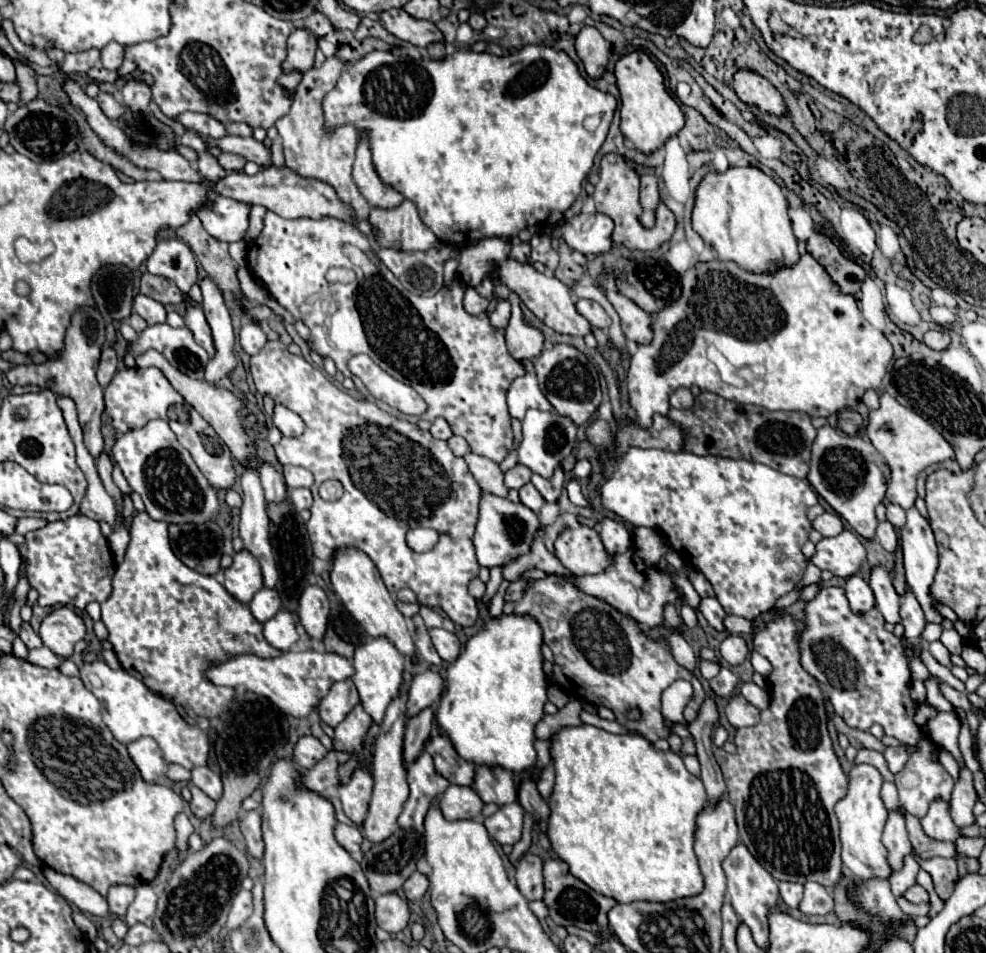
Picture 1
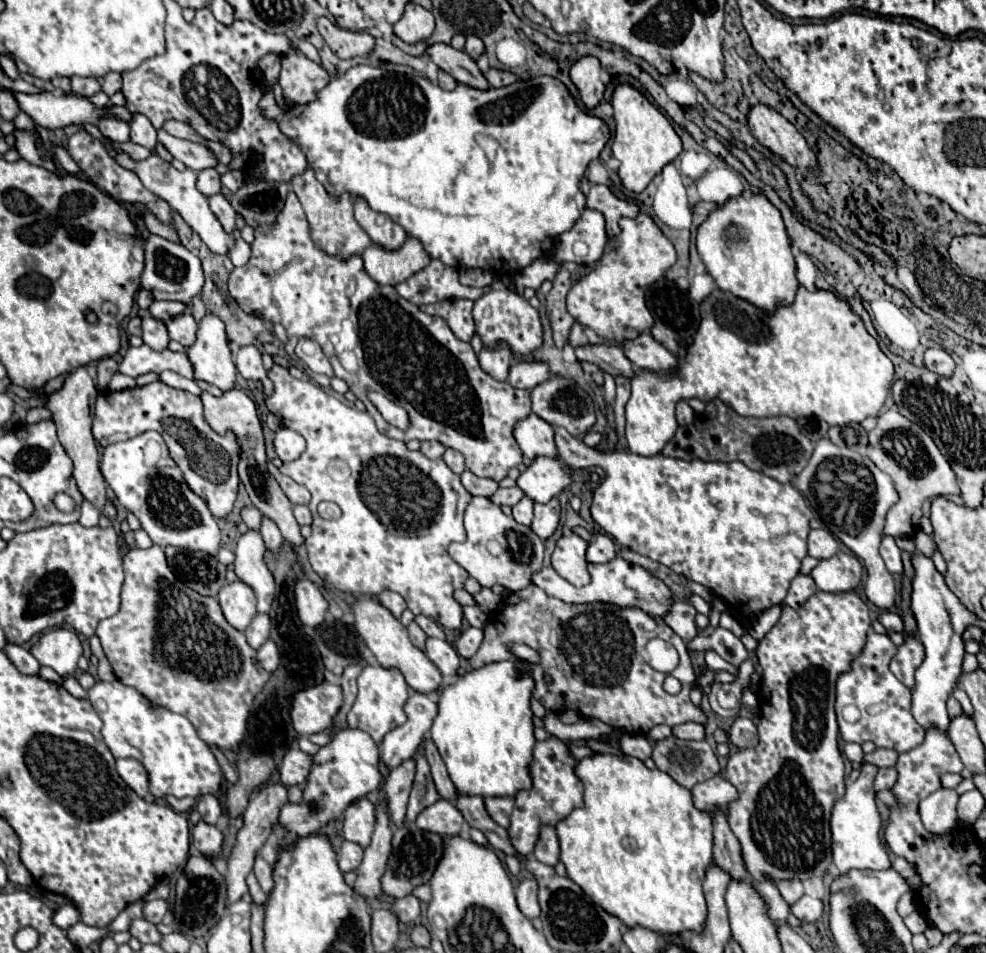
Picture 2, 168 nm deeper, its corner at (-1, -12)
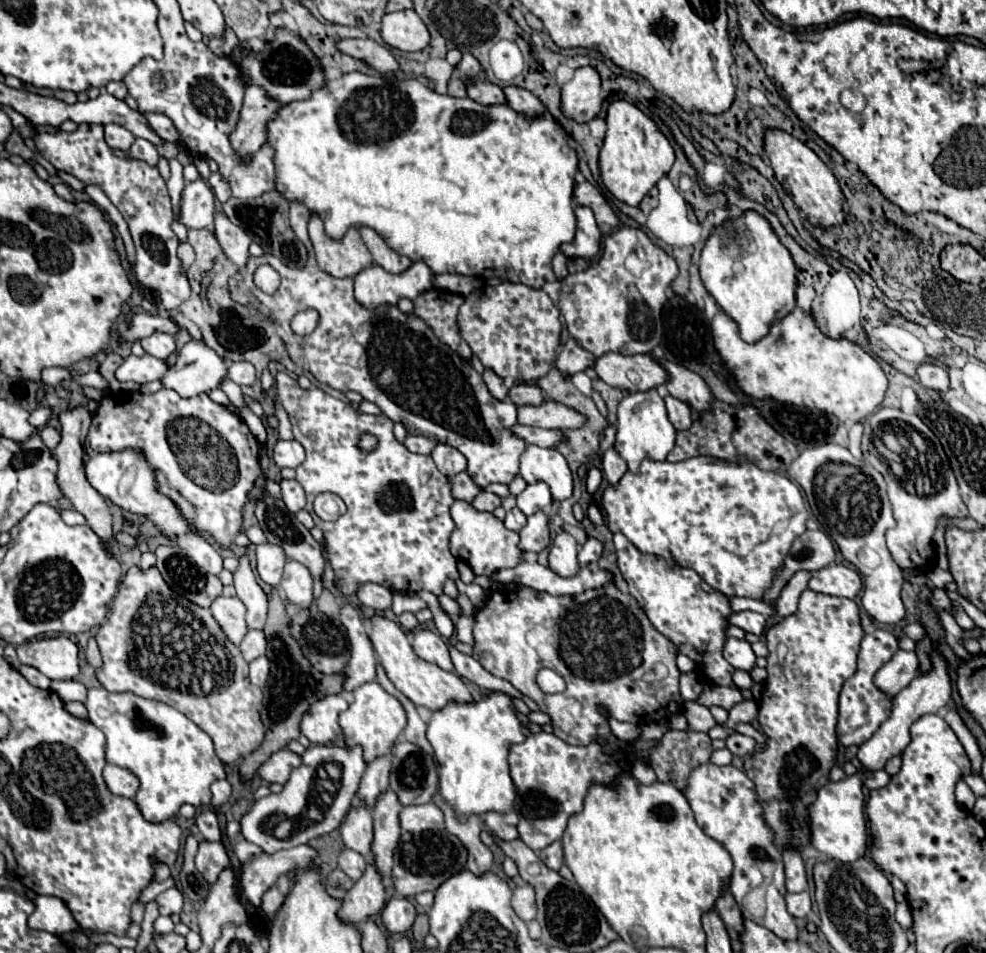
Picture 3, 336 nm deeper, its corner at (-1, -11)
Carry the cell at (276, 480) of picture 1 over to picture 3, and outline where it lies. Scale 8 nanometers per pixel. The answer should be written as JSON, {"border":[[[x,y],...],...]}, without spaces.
{"border":[[[265,541],[257,545],[257,573],[265,583],[279,587],[285,563],[287,555],[285,551],[281,551],[281,547],[277,547],[277,543]]]}

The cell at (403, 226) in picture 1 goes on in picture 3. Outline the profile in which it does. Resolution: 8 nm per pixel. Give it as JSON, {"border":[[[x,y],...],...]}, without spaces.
{"border":[[[413,261],[401,275],[381,271],[377,263],[355,275],[355,297],[361,305],[371,309],[383,303],[397,303],[401,297],[415,299],[431,287],[431,271],[425,261]]]}

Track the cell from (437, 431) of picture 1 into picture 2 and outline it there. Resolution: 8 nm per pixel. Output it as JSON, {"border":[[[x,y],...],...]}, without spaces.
{"border":[[[435,440],[433,442],[421,442],[421,448],[419,448],[427,458],[441,458],[441,454],[445,452],[445,446],[443,444],[437,444]]]}

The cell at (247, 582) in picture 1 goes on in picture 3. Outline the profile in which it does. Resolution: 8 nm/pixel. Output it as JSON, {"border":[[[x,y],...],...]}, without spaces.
{"border":[[[219,595],[213,601],[213,605],[211,605],[211,613],[217,619],[217,623],[221,625],[221,629],[227,633],[227,637],[235,645],[239,645],[241,639],[247,633],[247,627],[245,627],[245,605],[241,603],[241,599]]]}

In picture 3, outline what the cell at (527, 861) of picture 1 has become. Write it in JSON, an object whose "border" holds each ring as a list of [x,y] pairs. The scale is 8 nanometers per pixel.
{"border":[[[521,885],[513,891],[513,899],[511,899],[511,907],[513,911],[523,919],[523,921],[531,921],[537,915],[537,905],[535,905],[535,891],[531,885]]]}

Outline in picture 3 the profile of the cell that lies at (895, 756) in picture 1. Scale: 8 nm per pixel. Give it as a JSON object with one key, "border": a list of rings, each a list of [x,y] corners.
{"border":[[[881,769],[881,771],[875,771],[875,773],[865,781],[865,785],[867,785],[869,789],[881,789],[881,787],[885,787],[889,781],[891,781],[891,775],[889,775],[885,769]]]}

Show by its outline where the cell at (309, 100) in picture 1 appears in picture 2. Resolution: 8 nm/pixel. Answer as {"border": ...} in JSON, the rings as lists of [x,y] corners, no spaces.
{"border":[[[305,170],[301,176],[295,176],[291,188],[303,204],[303,210],[309,222],[311,240],[319,250],[327,252],[329,256],[347,260],[351,256],[361,256],[363,250],[371,246],[369,236],[365,236],[365,232],[357,228],[357,220],[353,220],[353,200],[329,200],[329,194],[325,192],[325,188],[317,184],[317,178],[309,170]]]}

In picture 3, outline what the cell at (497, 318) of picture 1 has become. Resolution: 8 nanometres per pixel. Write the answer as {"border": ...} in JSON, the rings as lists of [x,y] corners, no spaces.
{"border":[[[485,369],[483,371],[483,381],[485,381],[485,385],[489,387],[489,391],[491,391],[491,395],[493,397],[497,397],[497,399],[505,399],[507,397],[507,383],[505,383],[505,379],[501,379],[499,375],[493,375],[493,371],[489,371],[489,369]]]}

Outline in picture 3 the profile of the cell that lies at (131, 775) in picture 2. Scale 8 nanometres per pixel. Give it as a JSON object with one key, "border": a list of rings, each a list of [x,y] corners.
{"border":[[[107,763],[103,769],[103,779],[115,795],[137,795],[137,777],[131,771],[125,771],[125,767],[113,767],[111,763]]]}

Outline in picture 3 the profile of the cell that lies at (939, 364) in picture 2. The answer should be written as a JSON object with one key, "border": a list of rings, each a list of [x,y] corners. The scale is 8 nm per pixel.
{"border":[[[923,363],[917,369],[917,379],[921,381],[921,385],[925,385],[929,389],[947,391],[947,387],[949,387],[947,371],[941,365],[937,365],[937,363]]]}

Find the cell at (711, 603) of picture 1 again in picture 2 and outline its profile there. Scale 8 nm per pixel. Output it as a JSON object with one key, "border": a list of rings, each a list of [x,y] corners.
{"border":[[[715,628],[711,636],[697,636],[697,638],[693,638],[691,648],[697,650],[697,652],[715,650],[723,660],[727,660],[733,666],[741,666],[749,658],[749,652],[741,644],[741,640],[737,636],[733,636],[725,628]]]}

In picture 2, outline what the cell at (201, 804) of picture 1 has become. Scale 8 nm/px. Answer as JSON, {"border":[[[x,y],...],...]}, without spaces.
{"border":[[[199,820],[199,824],[191,832],[191,838],[193,838],[193,846],[201,854],[211,856],[211,860],[215,860],[215,856],[221,856],[223,836],[217,830],[217,826],[211,826],[211,824],[205,824],[203,820]]]}

